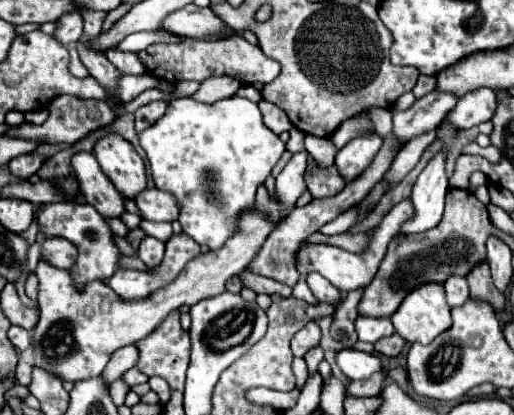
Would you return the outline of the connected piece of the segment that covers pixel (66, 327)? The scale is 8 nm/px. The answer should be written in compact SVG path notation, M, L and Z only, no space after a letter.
M256 208L244 212L238 218L238 230L220 250L210 250L190 260L182 274L170 282L170 286L164 286L142 300L124 300L102 280L88 282L82 290L78 290L68 270L54 268L46 258L40 258L36 268L36 276L40 280L40 320L32 336L34 366L42 366L70 382L96 378L118 348L148 336L172 310L180 308L182 304L192 306L194 302L222 294L226 290L226 280L252 264L270 232L278 228L284 218L286 216L280 216L280 220L274 222L268 214Z

